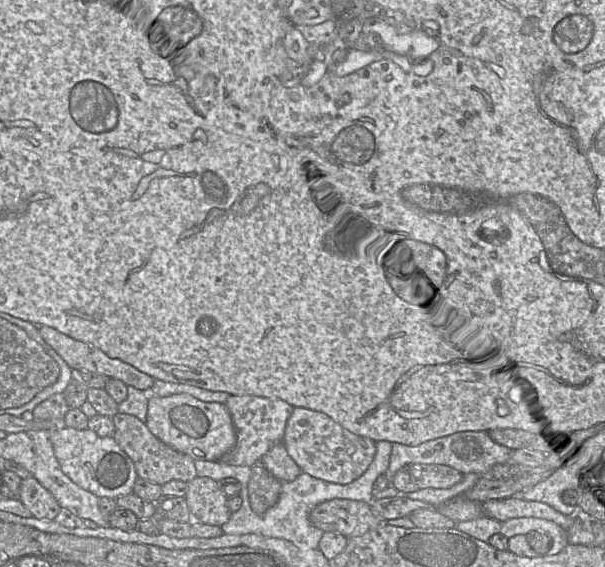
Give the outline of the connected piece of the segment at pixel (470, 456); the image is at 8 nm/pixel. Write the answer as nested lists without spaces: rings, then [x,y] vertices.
[[[462,431],[421,443],[418,446],[409,446],[393,442],[389,466],[384,473],[392,480],[395,473],[408,464],[441,464],[448,465],[463,474],[486,474],[496,464],[509,463],[513,450],[494,442],[487,431]]]

